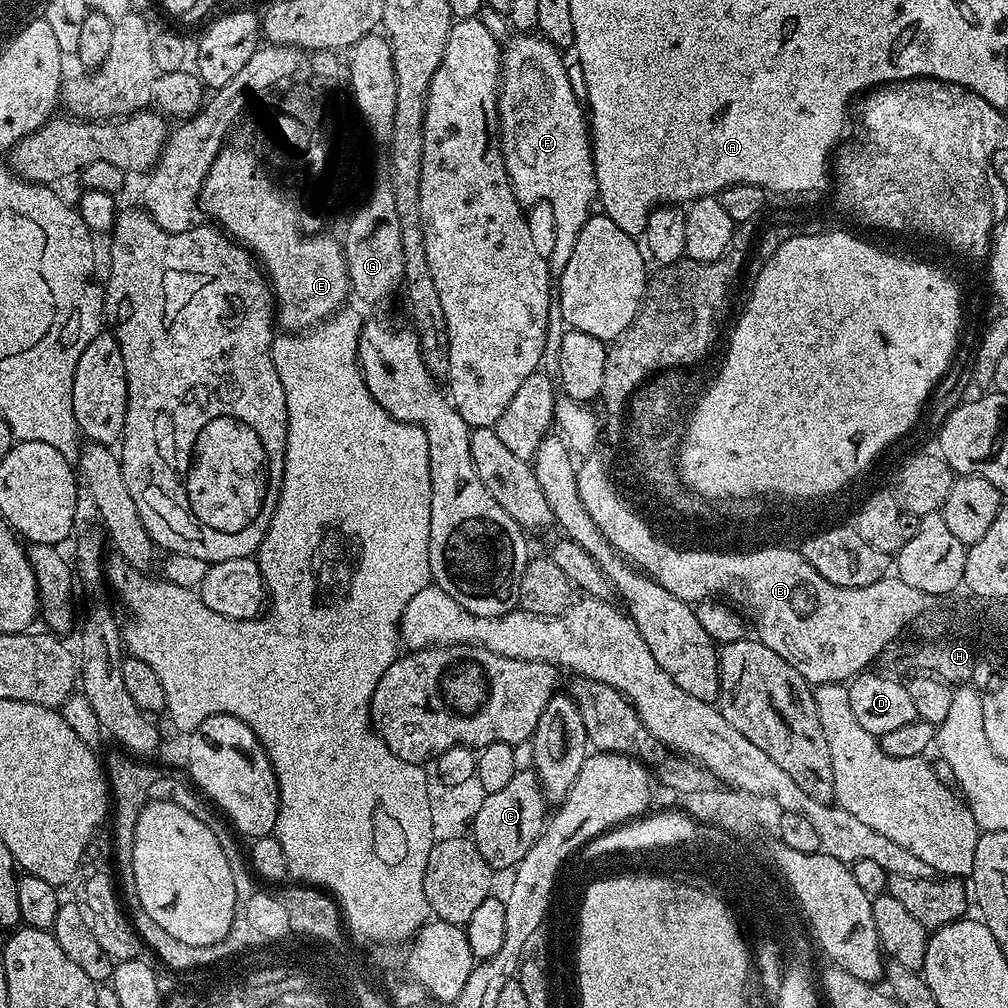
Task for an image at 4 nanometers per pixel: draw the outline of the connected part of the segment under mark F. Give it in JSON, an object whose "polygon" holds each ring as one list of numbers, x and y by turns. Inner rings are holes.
{"polygon":[[512,34,503,41,500,54,500,87,496,109,500,115,500,149,514,194,521,206,540,204,545,200,552,207,552,220,560,236,552,240,552,253,547,253,549,269,558,274,574,254,574,242,588,217,593,215,597,199,596,167,592,161,590,120,583,103,576,101,572,80,564,69,561,49,539,34]]}

